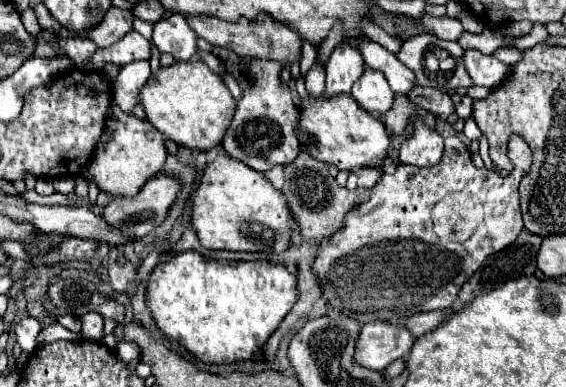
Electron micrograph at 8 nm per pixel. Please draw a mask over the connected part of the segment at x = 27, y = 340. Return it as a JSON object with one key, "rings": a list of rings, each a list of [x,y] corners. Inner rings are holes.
{"rings":[[[26,316],[16,324],[16,340],[24,352],[32,352],[36,348],[36,336],[40,328],[42,324],[32,316]]]}

